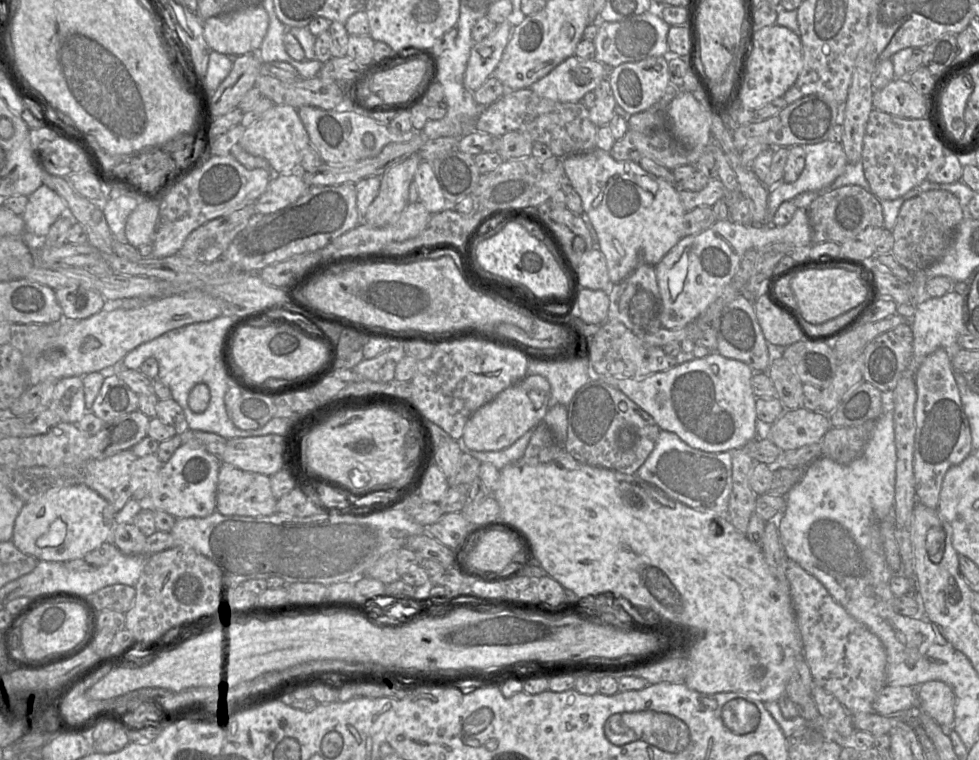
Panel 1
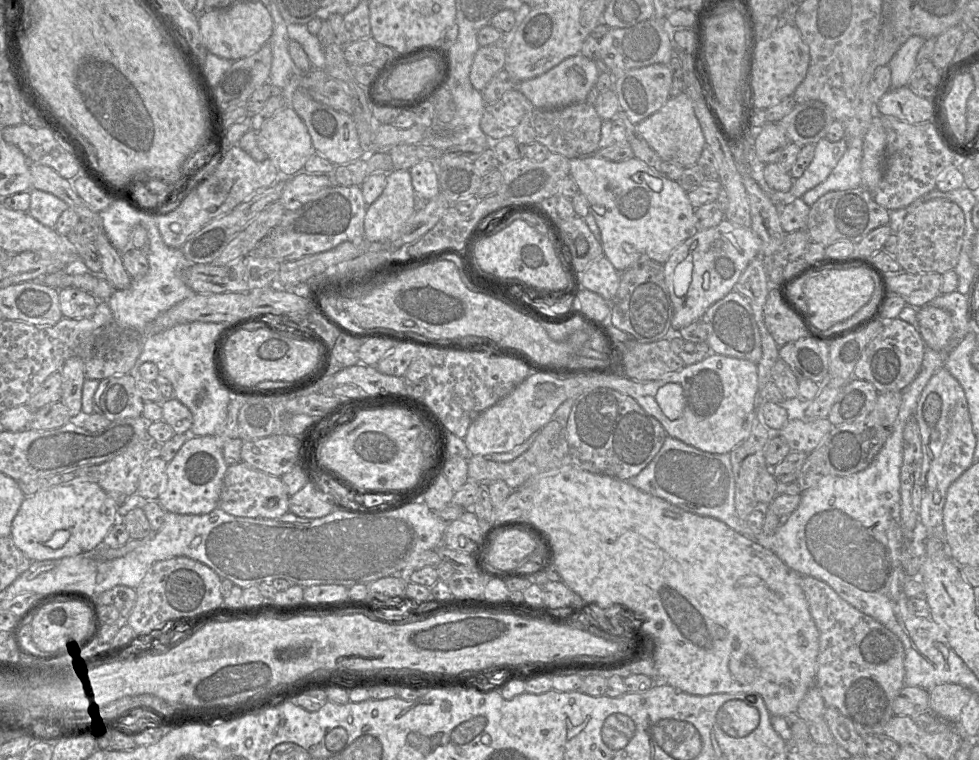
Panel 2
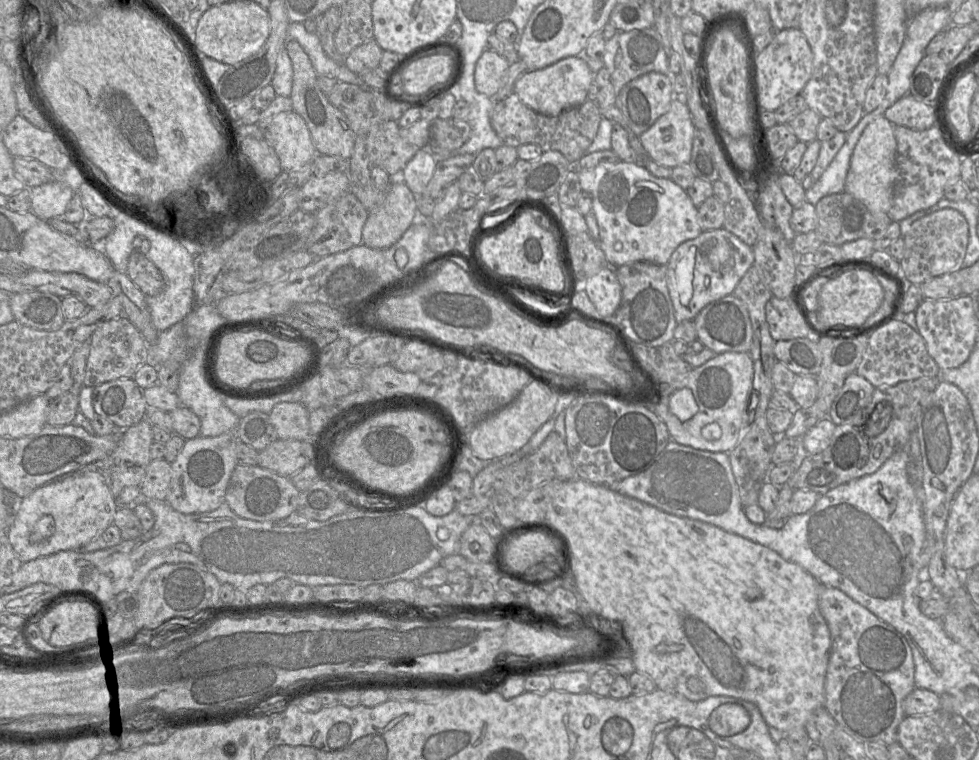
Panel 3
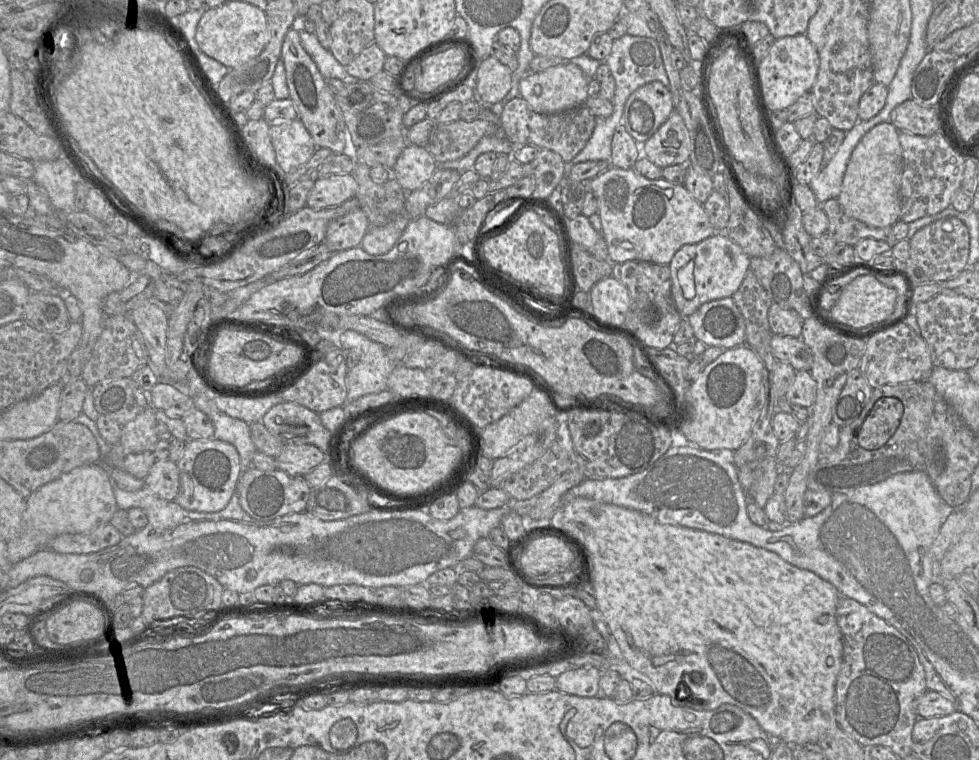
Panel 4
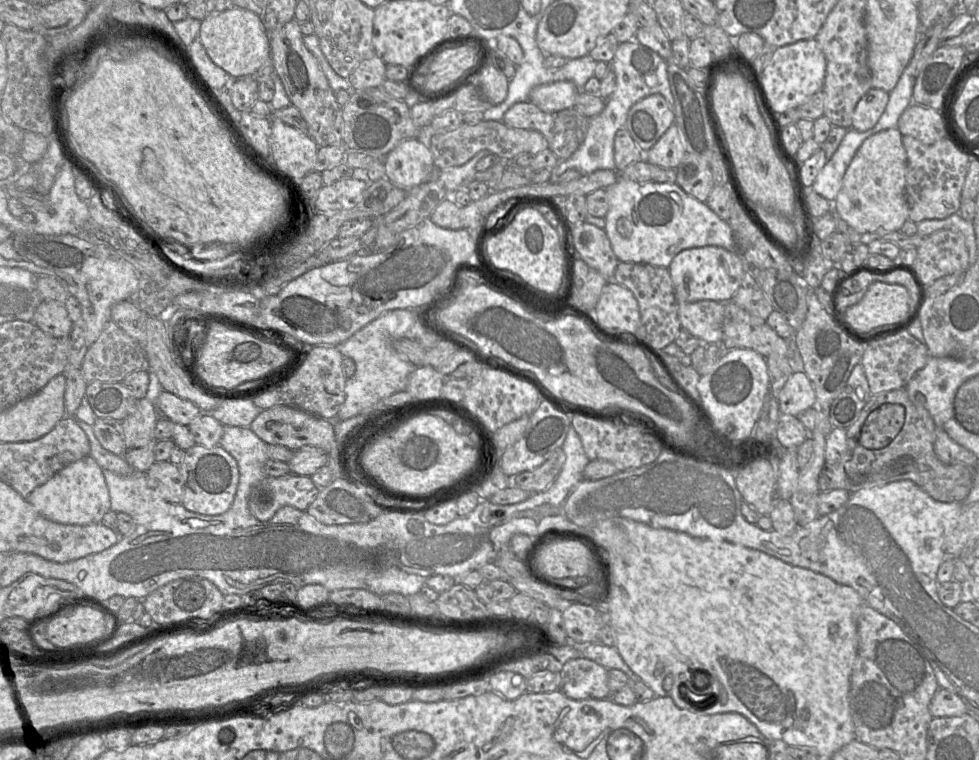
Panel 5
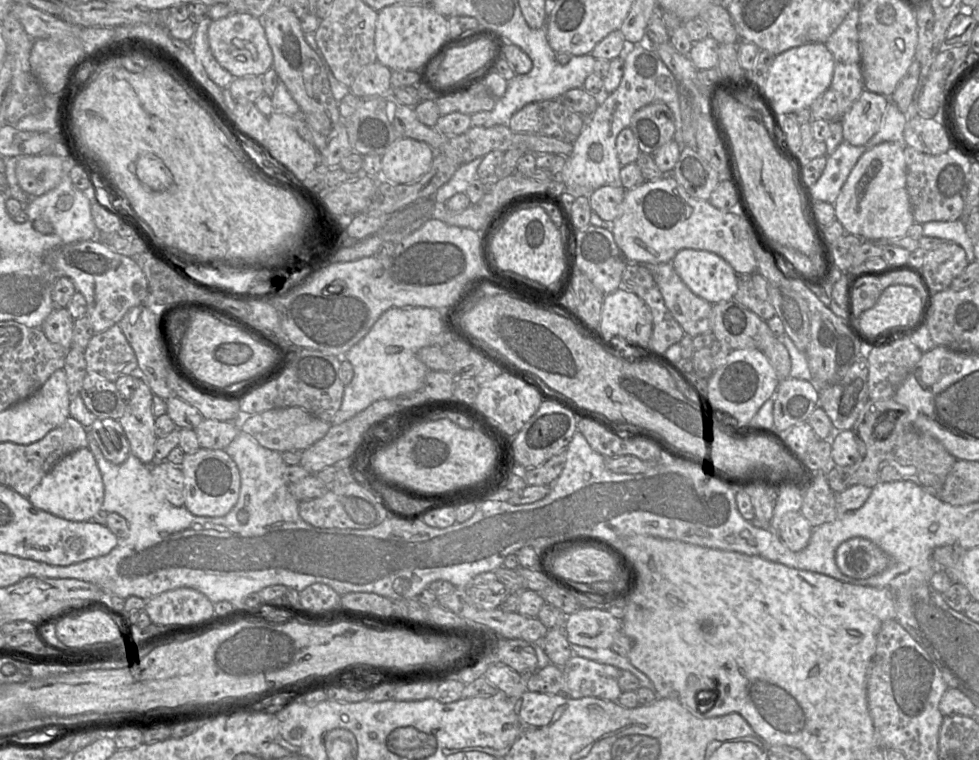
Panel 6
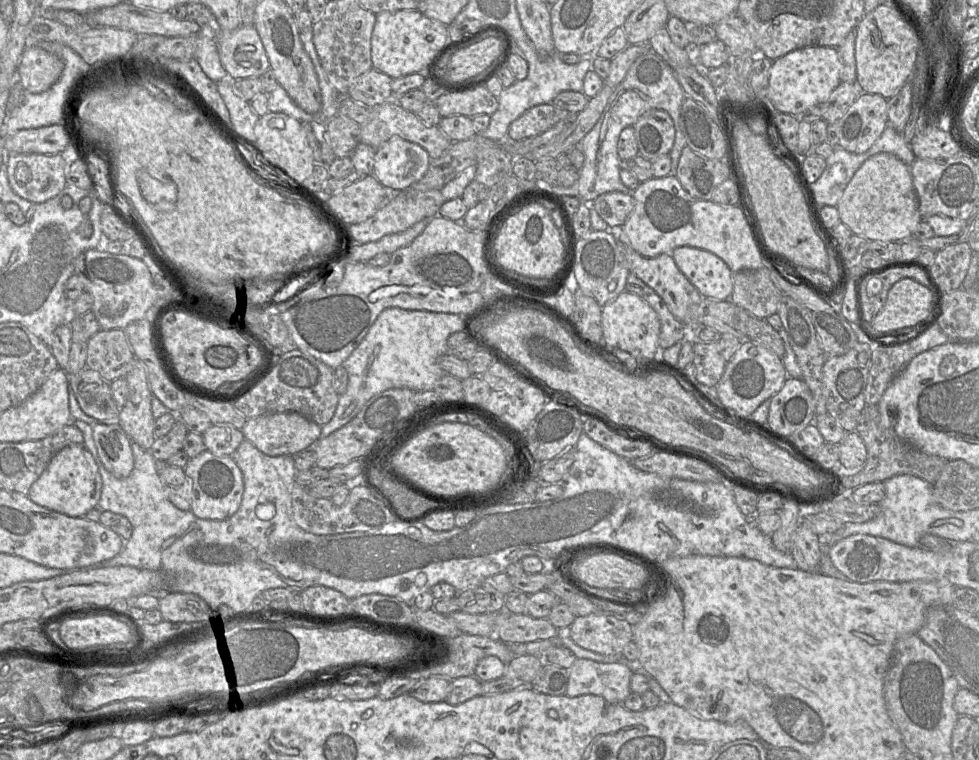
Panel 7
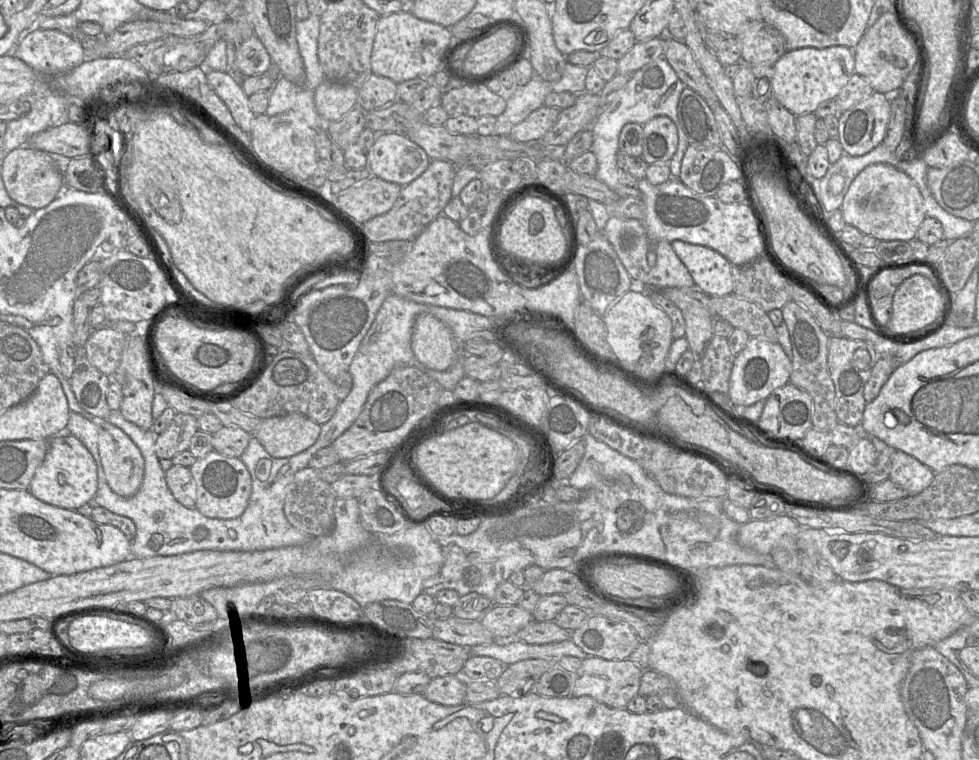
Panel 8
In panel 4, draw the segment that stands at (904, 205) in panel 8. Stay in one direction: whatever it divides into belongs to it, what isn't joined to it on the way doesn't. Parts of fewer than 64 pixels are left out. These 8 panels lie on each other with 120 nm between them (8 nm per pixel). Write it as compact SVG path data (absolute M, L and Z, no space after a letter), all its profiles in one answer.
M889 121L874 126L860 139L846 167L841 192L837 197L846 215L869 227L892 227L900 220L900 186L902 170L903 156L898 139L898 130Z

